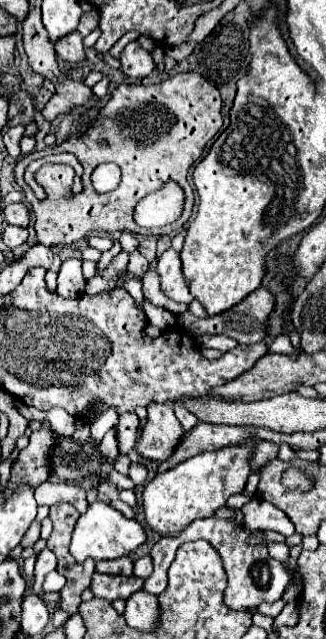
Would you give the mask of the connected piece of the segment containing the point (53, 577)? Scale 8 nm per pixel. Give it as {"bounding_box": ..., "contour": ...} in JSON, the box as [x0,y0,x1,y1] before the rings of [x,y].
{"bounding_box":[42,570,65,592],"contour":[[[54,570],[46,575],[42,589],[44,592],[60,592],[65,583],[65,578]]]}

